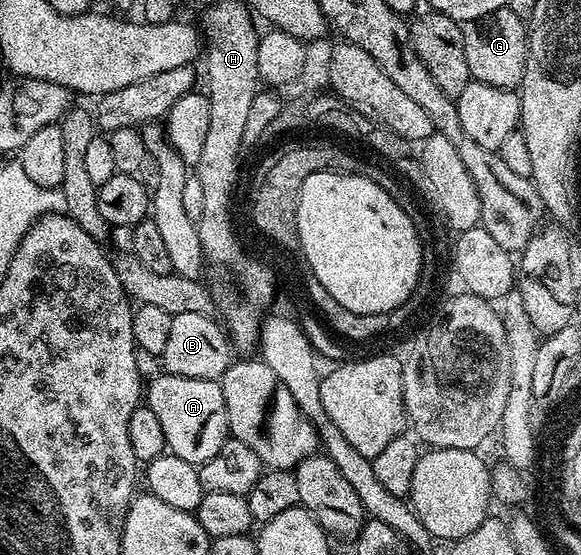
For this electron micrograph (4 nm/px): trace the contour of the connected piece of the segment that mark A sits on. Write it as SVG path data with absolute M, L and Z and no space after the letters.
M161 372L146 385L146 403L162 423L166 434L167 452L186 459L186 463L202 466L206 459L214 459L230 440L226 419L226 399L222 399L219 381L186 379L182 375Z

